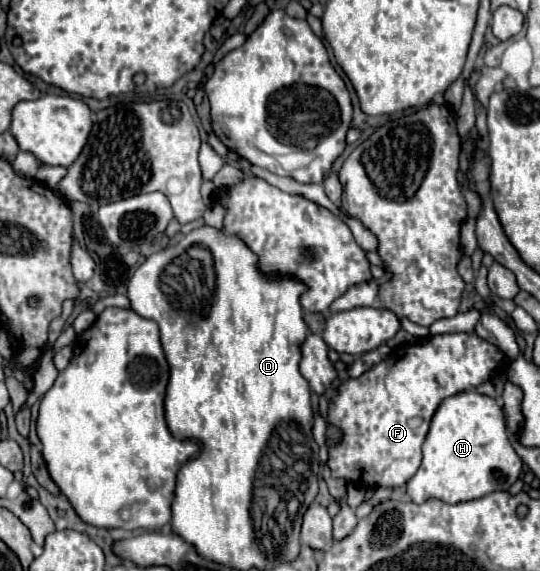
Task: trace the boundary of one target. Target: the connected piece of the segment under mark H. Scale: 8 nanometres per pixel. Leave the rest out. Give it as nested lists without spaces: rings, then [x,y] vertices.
[[[478,391],[456,393],[438,405],[422,455],[420,469],[408,481],[408,497],[414,503],[440,499],[454,505],[480,499],[492,491],[508,491],[522,471],[522,459],[506,435],[502,407],[496,399]]]

